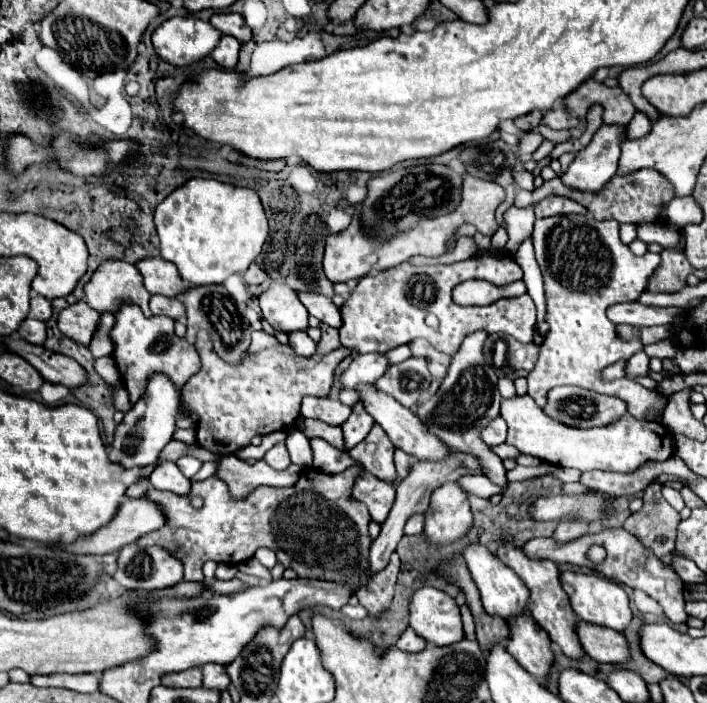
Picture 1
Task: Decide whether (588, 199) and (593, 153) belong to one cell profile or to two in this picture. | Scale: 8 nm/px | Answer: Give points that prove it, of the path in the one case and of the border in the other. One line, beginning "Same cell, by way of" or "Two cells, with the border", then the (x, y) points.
Two cells, with the border (559, 176), (562, 182), (570, 188), (596, 193), (604, 189), (610, 178), (617, 175)

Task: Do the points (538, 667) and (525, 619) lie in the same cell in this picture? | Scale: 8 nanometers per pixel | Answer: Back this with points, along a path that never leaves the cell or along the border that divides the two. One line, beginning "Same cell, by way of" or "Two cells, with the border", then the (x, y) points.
Same cell, by way of (536, 643)

